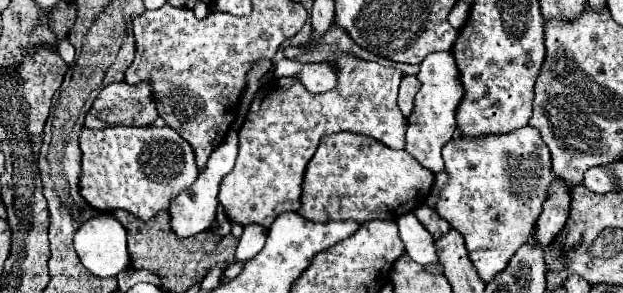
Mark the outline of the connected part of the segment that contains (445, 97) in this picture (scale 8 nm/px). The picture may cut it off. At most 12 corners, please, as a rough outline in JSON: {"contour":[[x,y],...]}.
{"contour":[[450,51],[420,63],[404,151],[432,173],[464,97]]}

